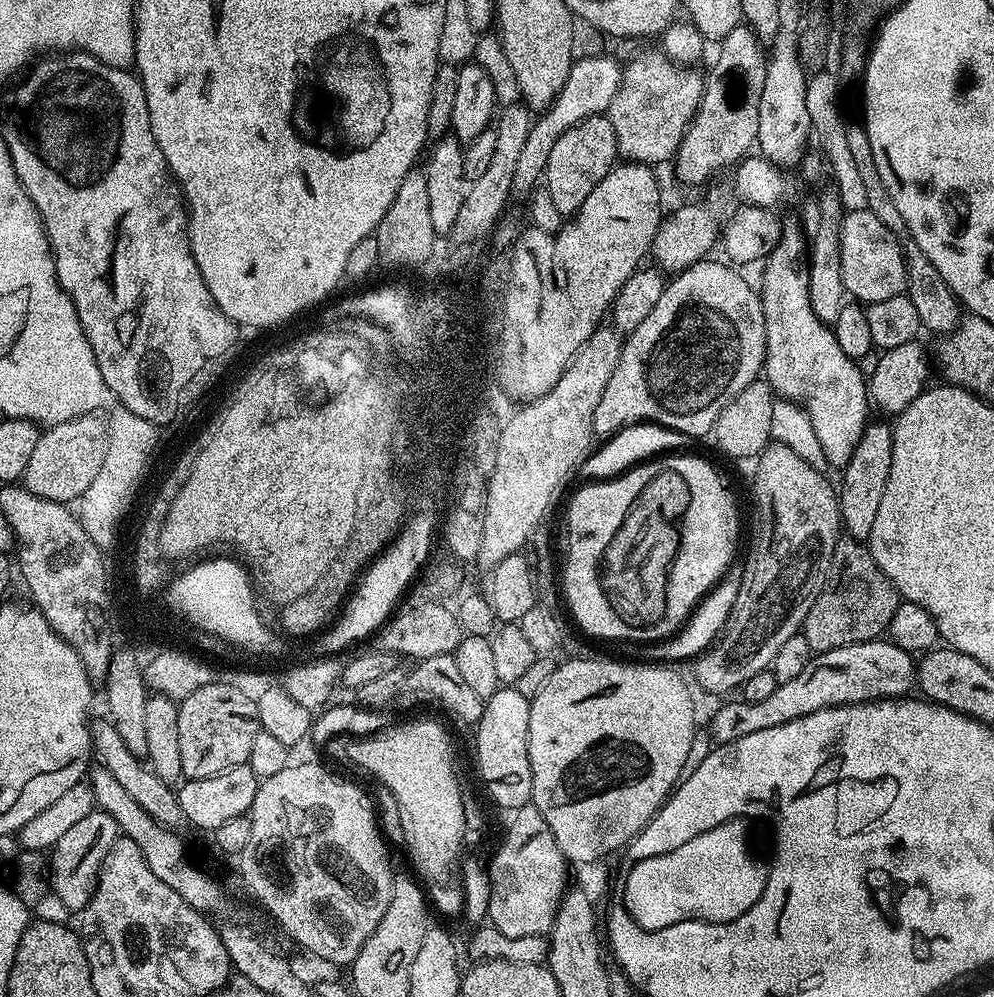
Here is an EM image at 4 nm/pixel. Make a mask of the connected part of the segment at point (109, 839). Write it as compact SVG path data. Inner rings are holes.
M94 810L86 814L82 822L70 826L70 830L62 834L62 838L58 838L56 847L50 852L50 892L53 897L60 899L62 907L69 908L73 914L84 911L96 892L102 862L106 854L110 854L110 846L114 846L119 835L121 831L114 818L110 814Z

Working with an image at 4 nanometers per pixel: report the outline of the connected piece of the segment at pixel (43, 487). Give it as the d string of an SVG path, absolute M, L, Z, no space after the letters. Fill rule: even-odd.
M95 413L49 425L34 446L33 455L22 477L23 487L48 501L71 503L88 492L98 476L107 448L107 423Z

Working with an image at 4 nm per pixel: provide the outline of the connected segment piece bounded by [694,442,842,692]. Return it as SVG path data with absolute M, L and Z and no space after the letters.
M775 442L769 443L755 464L752 500L756 503L756 533L752 553L743 561L742 586L738 586L734 610L719 640L694 660L696 680L708 692L739 689L771 665L786 638L803 629L810 606L824 589L834 546L842 535L838 492L821 469Z

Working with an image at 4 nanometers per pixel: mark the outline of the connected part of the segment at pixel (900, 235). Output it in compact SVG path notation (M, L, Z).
M849 123L845 132L847 147L850 149L851 157L854 158L855 167L859 171L859 176L862 177L866 190L866 211L874 214L874 218L878 218L878 222L882 222L882 226L886 226L886 230L890 230L890 234L894 234L900 241L908 275L906 294L918 310L921 325L927 331L929 328L932 332L940 332L939 334L954 331L962 319L962 305L950 290L946 278L942 278L942 274L938 274L938 269L932 265L930 258L926 258L926 254L922 254L922 250L918 250L918 242L914 242L902 214L898 214L898 206L894 206L894 198L890 198L890 190L886 190L886 186L882 182L882 174L878 174L878 166L874 163L874 150L870 150L870 138L866 134L863 123Z

